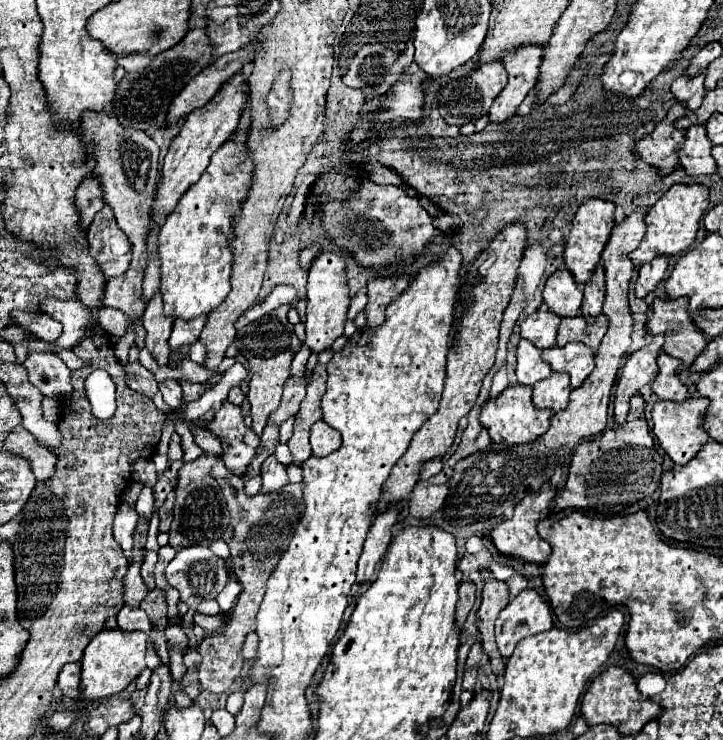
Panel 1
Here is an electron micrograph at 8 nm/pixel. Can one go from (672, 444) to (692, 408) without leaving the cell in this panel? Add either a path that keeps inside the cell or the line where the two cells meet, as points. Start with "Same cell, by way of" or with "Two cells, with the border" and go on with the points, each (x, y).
Same cell, by way of (681, 425)

